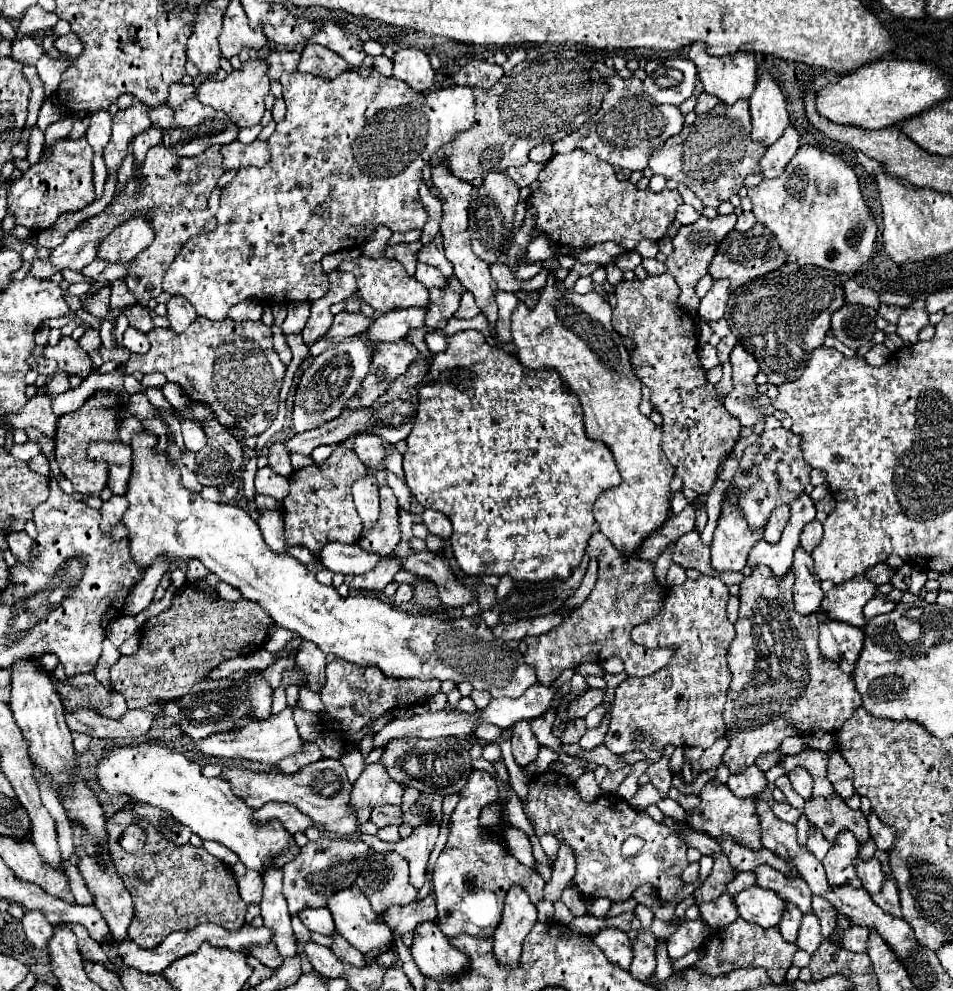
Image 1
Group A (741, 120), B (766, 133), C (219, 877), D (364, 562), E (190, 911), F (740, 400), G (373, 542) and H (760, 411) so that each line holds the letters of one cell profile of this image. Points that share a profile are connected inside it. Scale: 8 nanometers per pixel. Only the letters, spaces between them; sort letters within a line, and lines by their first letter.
A
B
C E
D
F H
G

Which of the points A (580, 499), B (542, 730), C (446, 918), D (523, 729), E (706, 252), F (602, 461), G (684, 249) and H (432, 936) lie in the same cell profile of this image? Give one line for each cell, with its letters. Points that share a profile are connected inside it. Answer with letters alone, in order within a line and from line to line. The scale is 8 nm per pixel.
A F
B
C
D
E G
H

